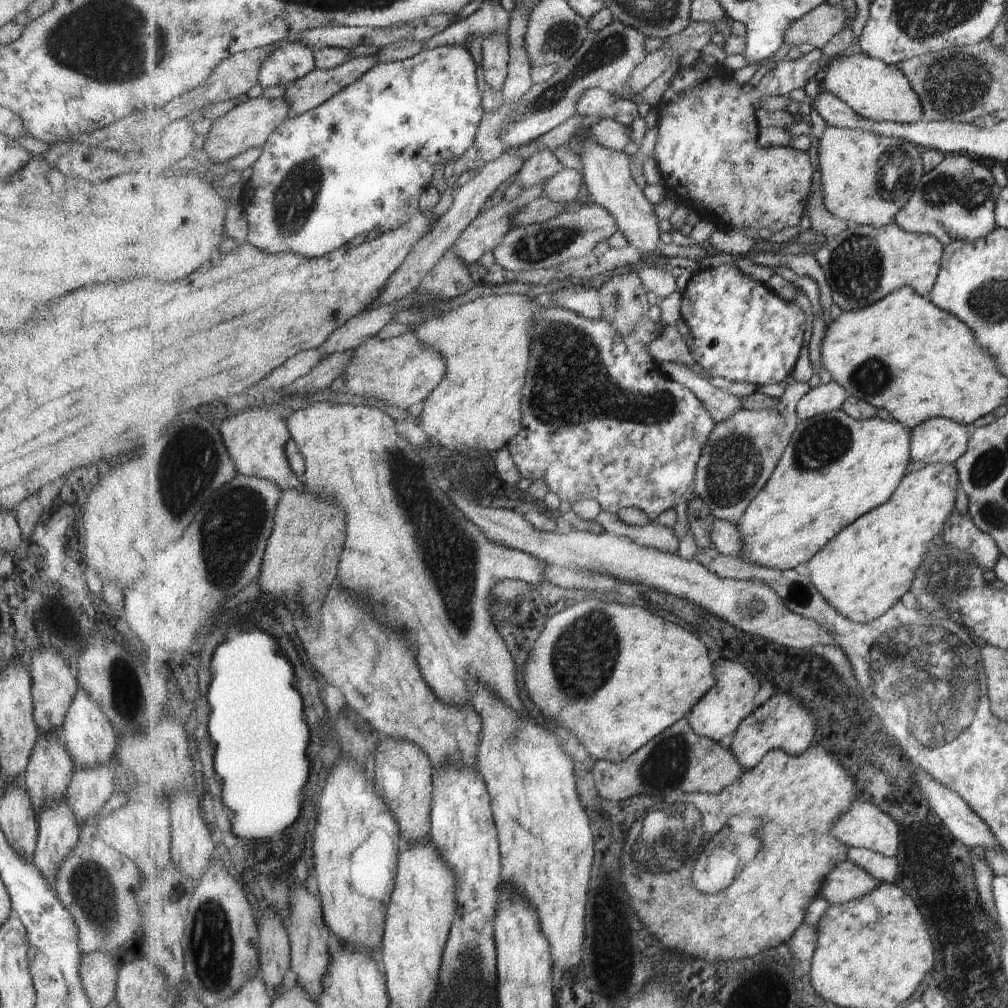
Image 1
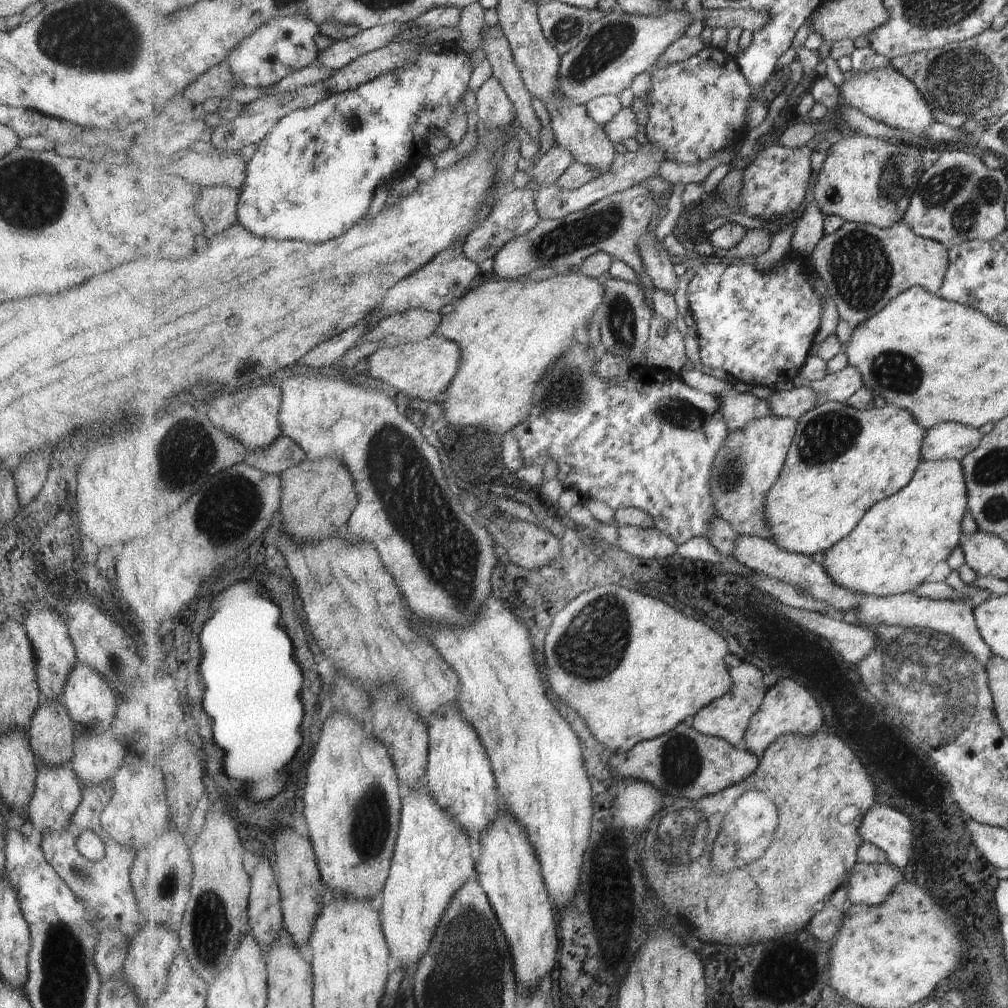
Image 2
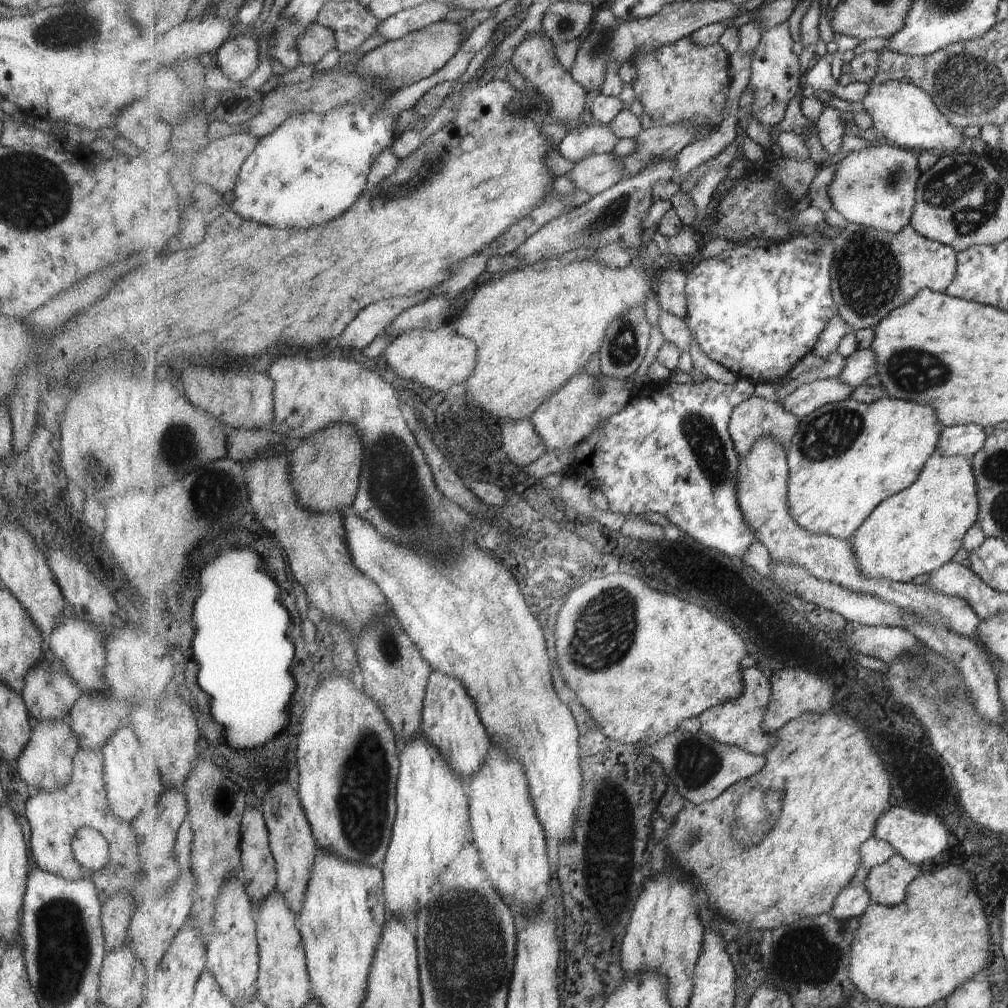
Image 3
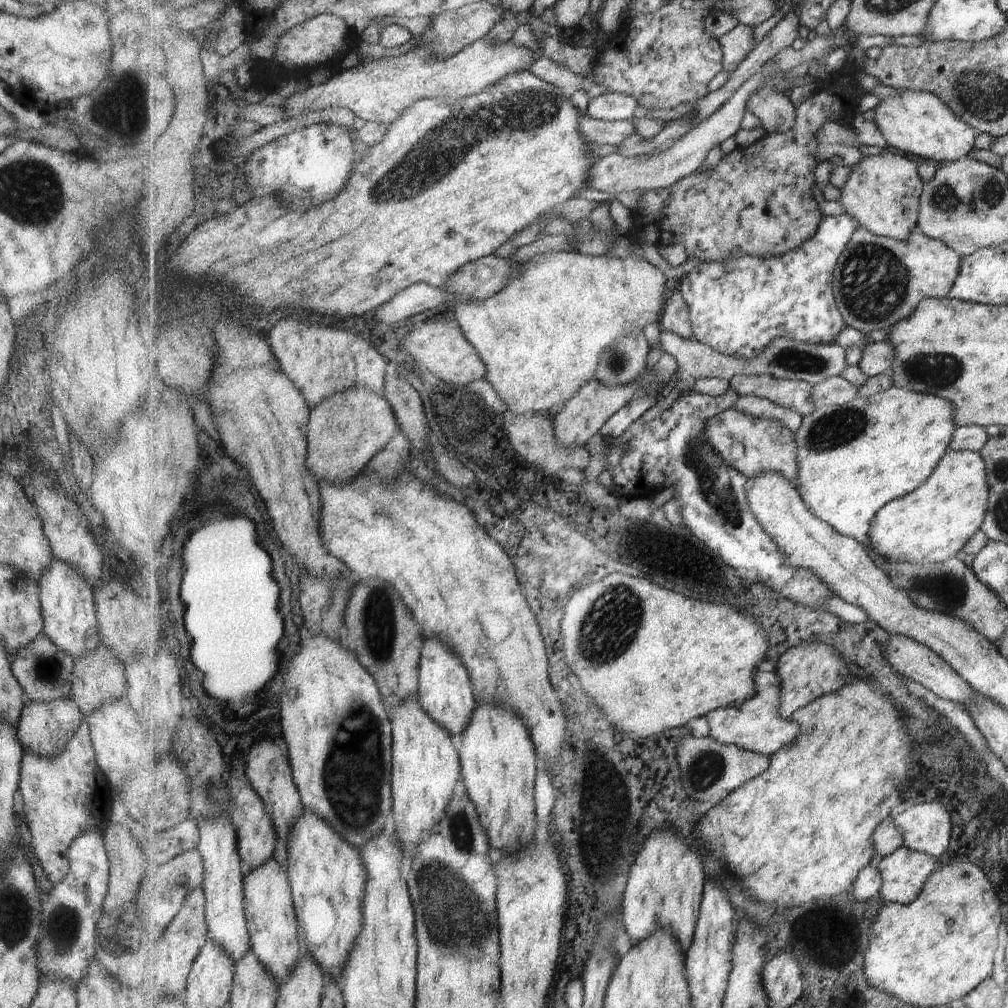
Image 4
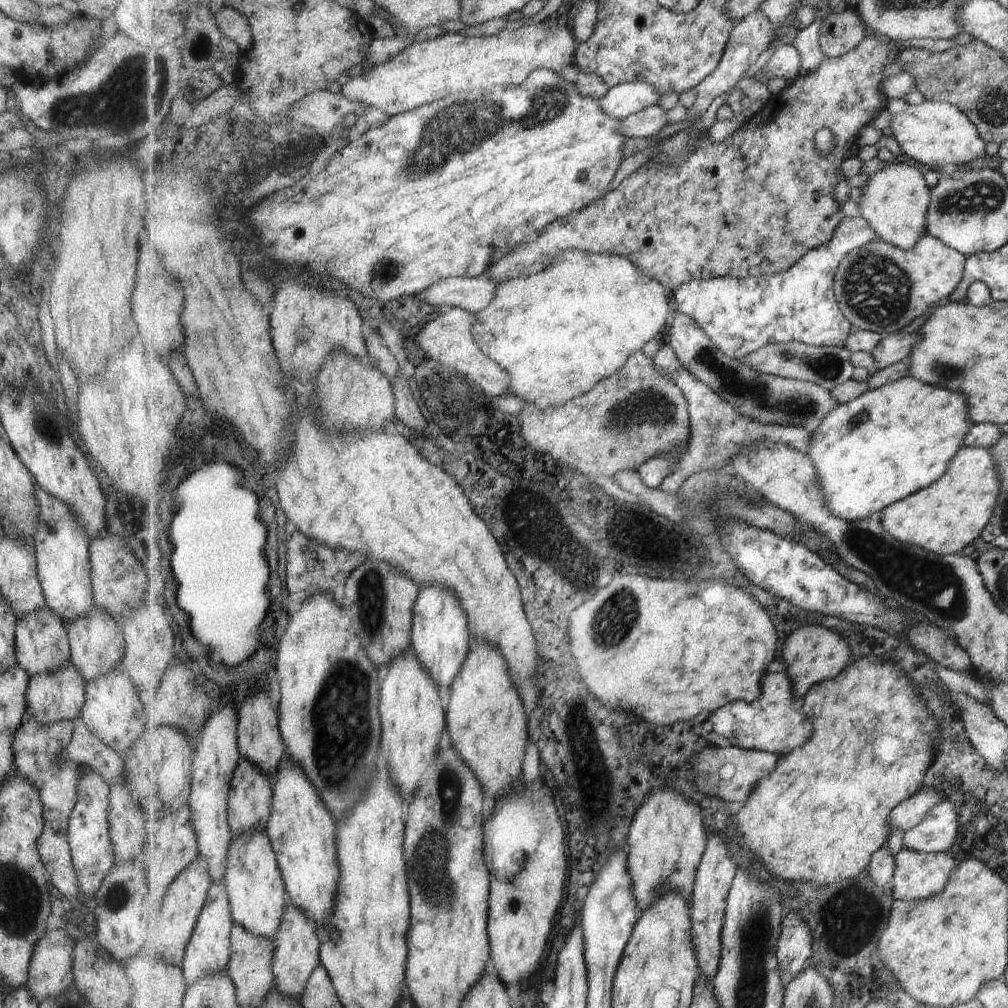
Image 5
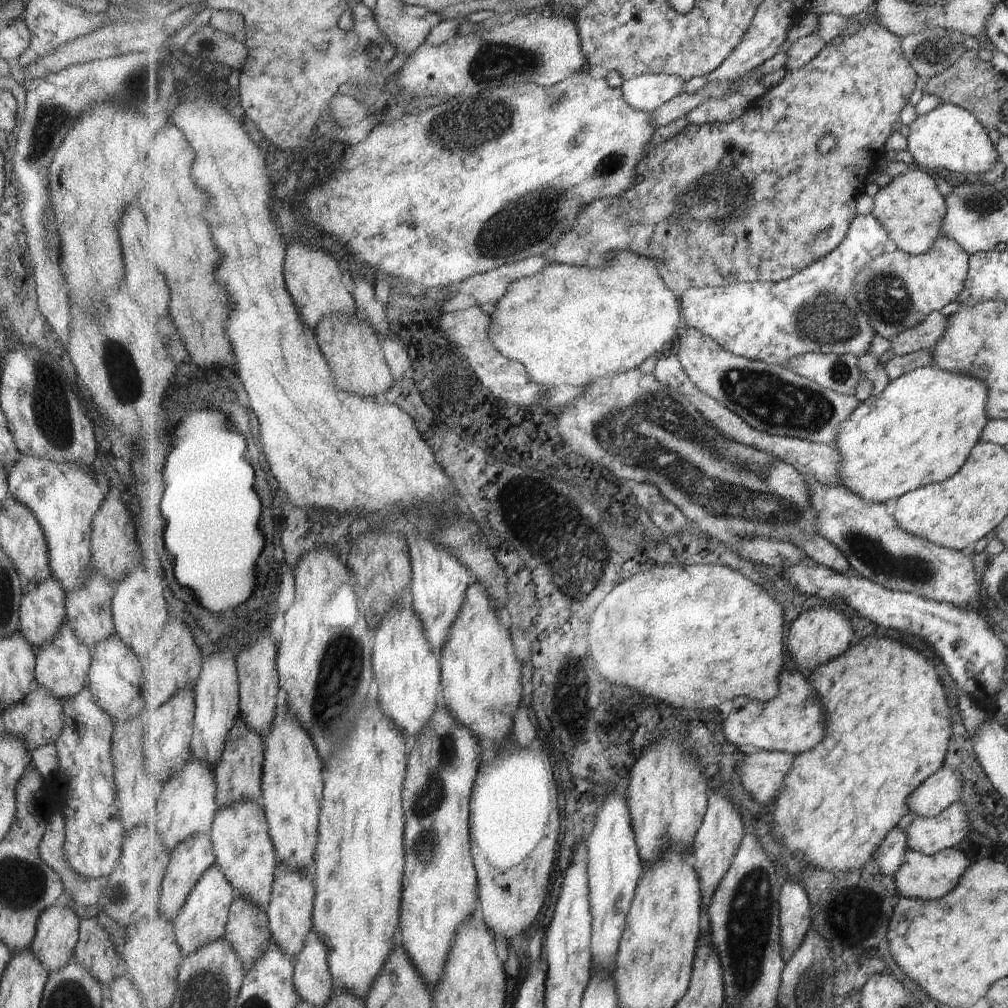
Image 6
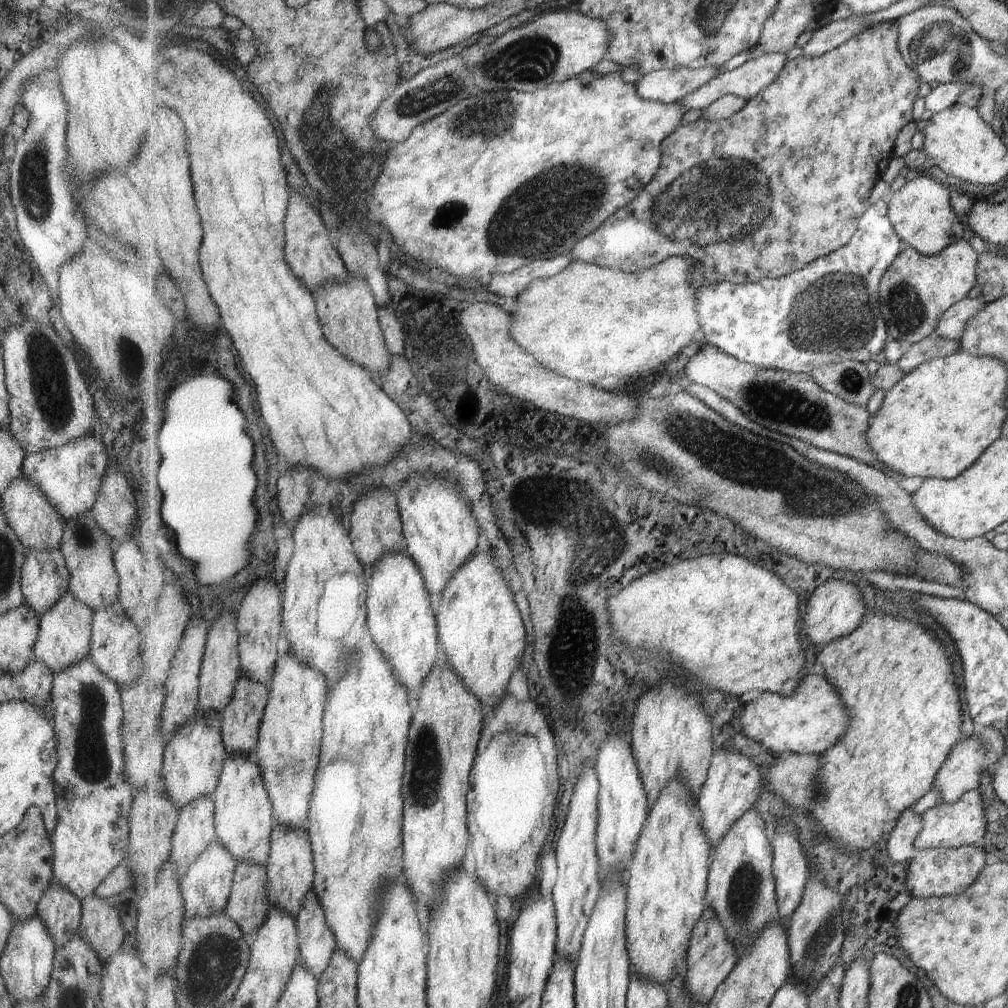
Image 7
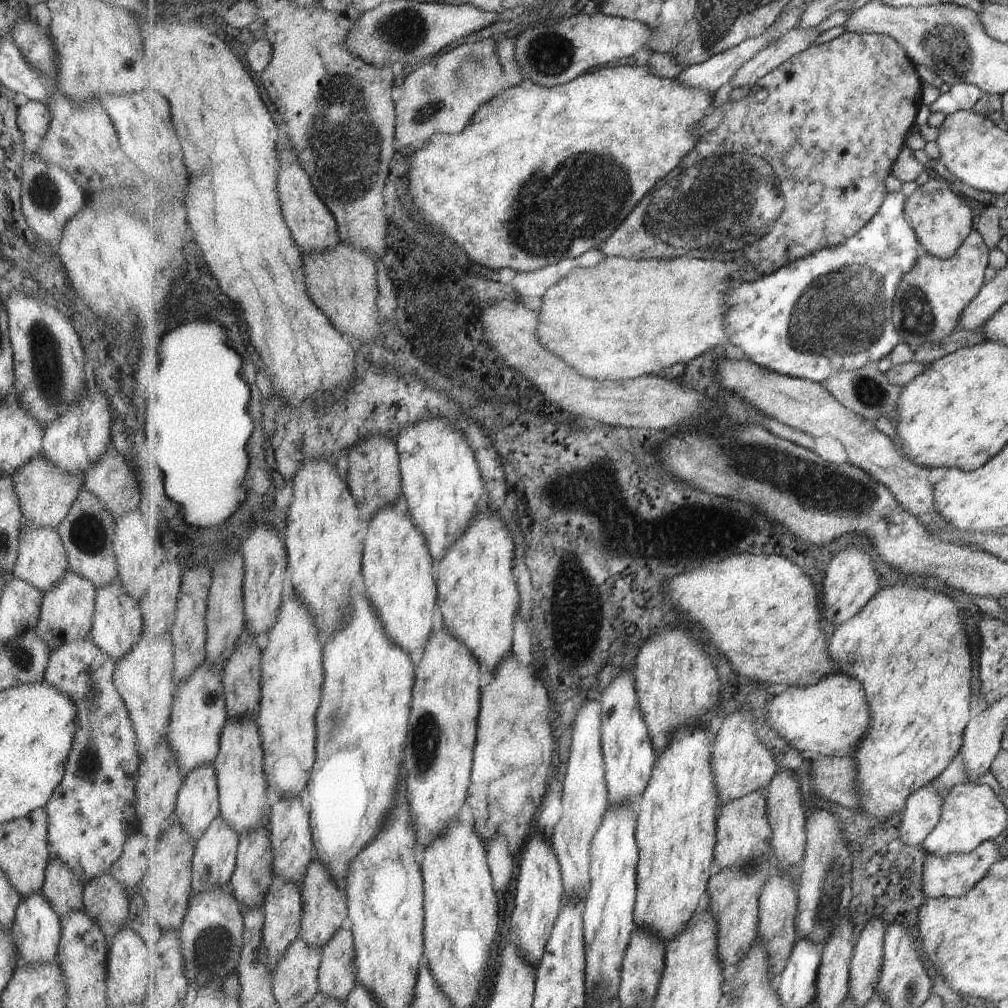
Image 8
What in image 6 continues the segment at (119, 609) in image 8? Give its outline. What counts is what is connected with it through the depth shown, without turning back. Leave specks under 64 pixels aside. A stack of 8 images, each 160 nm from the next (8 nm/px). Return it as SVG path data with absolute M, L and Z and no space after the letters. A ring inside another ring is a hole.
M111 634L105 640L97 643L91 650L90 665L85 676L86 688L113 724L123 723L126 726L134 724L133 718L138 718L145 708L140 695L143 667L138 656L129 650L116 635Z

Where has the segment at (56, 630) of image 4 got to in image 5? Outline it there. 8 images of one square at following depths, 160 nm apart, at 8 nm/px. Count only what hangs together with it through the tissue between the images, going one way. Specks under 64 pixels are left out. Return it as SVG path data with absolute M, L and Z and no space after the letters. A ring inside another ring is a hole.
M34 484L38 500L38 516L33 539L36 560L36 575L42 590L45 606L61 619L67 628L77 619L84 617L94 602L92 601L91 571L88 553L89 536L84 533L68 507L41 490Z

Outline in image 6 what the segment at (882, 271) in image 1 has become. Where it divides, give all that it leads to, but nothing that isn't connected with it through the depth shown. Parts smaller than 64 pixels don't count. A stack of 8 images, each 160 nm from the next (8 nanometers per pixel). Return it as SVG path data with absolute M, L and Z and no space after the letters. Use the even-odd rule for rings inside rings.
M943 236L925 254L912 255L891 247L860 270L854 284L864 313L877 334L890 341L904 330L920 325L929 314L953 302L967 280L969 256L956 243Z

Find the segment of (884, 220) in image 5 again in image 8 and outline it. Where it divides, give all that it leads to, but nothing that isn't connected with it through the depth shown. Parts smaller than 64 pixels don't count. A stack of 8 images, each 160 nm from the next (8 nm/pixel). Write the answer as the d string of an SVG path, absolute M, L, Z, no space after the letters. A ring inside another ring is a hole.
M933 176L908 197L905 205L905 216L928 254L938 259L951 257L964 238L972 232L971 210L965 206L965 202L959 196L955 196L949 190L948 183L939 176Z

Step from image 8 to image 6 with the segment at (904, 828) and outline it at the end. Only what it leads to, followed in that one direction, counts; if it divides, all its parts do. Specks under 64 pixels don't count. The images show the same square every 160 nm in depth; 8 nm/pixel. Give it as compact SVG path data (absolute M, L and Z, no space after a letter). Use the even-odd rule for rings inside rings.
M896 828L882 842L880 849L873 856L873 860L876 860L878 870L881 872L888 875L897 874L905 862L908 850L907 831Z

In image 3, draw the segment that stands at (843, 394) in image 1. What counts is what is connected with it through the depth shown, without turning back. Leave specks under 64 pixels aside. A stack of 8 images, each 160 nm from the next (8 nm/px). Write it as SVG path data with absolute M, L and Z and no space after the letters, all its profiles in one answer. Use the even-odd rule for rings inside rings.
M857 349L855 354L847 358L847 364L838 379L855 390L875 374L878 374L877 357L873 349Z

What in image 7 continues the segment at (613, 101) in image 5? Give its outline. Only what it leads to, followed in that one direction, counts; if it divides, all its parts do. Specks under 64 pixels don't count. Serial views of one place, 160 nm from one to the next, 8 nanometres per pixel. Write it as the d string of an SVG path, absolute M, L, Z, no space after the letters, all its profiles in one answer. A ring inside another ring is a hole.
M720 67L661 69L641 76L635 86L640 97L646 101L670 105L678 103L719 74Z

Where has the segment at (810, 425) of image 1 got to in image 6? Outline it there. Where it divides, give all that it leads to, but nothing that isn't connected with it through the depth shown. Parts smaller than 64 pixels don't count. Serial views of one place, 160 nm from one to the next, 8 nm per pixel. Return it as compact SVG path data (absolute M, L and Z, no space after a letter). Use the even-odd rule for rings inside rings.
M935 364L926 367L919 367L914 371L908 372L903 376L897 377L897 380L892 380L887 385L887 388L878 395L871 395L868 399L860 402L856 410L851 413L851 416L843 421L838 426L836 432L835 448L840 452L841 460L839 465L839 478L842 484L857 496L864 498L866 501L872 503L884 503L899 498L908 492L917 490L918 488L940 483L947 480L952 474L955 474L960 466L964 464L968 458L968 454L979 441L981 429L987 424L989 418L985 412L985 405L987 404L987 386L980 380L969 378L969 374L962 375L957 373L950 373L949 371L942 371L938 369Z

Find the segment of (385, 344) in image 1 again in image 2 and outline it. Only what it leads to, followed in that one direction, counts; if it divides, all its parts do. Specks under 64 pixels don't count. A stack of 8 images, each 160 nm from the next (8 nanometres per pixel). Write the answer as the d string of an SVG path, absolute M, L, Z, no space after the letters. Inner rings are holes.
M431 334L426 339L415 339L404 345L387 347L374 352L369 360L370 375L390 385L410 399L419 398L425 402L439 402L439 396L446 392L460 369L460 346L448 338Z

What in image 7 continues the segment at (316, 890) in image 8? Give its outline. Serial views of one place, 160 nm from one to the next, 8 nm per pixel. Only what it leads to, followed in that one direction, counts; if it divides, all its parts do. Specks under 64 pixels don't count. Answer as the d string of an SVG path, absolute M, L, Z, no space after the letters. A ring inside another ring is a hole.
M313 890L304 902L296 925L300 934L300 964L319 980L336 953L337 939L327 924L323 907Z

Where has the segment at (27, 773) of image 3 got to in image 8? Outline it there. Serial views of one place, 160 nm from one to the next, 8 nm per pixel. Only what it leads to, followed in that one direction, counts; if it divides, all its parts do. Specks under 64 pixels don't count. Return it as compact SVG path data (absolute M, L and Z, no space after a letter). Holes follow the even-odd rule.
M64 571L58 585L46 591L40 604L37 624L34 626L36 635L48 646L50 652L64 642L83 638L90 632L94 609L95 588L84 578L78 577L73 571Z

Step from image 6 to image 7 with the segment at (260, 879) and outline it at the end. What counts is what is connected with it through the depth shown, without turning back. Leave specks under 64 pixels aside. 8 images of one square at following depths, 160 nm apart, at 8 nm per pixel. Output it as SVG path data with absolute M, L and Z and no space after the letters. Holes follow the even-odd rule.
M254 756L227 757L220 776L220 785L213 794L216 835L239 861L249 860L258 865L268 864L272 852L274 829L273 803L268 795L258 761Z

